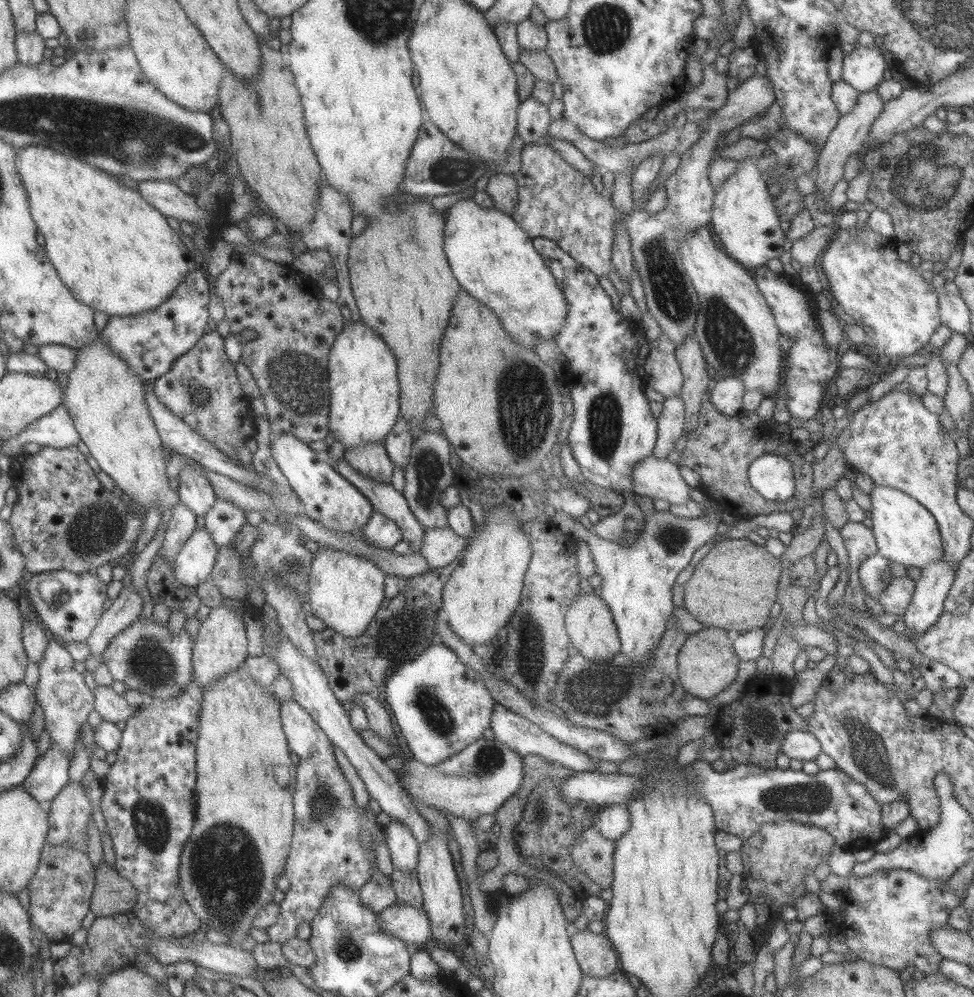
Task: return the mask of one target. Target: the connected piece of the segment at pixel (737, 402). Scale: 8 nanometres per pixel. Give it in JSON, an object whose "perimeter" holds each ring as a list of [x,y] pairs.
{"perimeter":[[[736,377],[723,378],[711,383],[707,396],[717,411],[733,416],[742,413],[742,396],[745,391],[743,382]]]}

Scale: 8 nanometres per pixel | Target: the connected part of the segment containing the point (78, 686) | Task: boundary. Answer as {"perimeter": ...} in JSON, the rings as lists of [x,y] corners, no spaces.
{"perimeter":[[[49,636],[43,657],[37,663],[38,680],[34,688],[34,696],[45,716],[43,729],[51,738],[50,749],[57,748],[66,754],[71,754],[75,750],[77,732],[94,709],[93,691],[83,682],[83,675],[73,670],[73,662],[63,643]]]}

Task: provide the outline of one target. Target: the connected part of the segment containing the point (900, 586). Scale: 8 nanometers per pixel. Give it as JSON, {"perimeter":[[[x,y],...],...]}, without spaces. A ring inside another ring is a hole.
{"perimeter":[[[907,575],[893,577],[887,587],[877,595],[877,601],[883,607],[884,612],[901,617],[912,599],[914,584],[915,581]]]}

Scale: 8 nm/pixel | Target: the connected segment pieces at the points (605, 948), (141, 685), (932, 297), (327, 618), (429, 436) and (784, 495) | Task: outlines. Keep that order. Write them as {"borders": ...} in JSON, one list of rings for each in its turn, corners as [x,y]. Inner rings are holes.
{"borders":[[[[587,928],[581,931],[573,930],[570,932],[570,945],[583,975],[606,977],[620,970],[617,952],[605,934],[591,933]]],[[[139,615],[127,628],[121,629],[121,632],[111,638],[101,654],[101,662],[108,668],[112,680],[123,682],[127,690],[147,694],[148,699],[167,700],[167,698],[177,696],[187,686],[187,682],[193,681],[193,667],[191,667],[193,643],[194,639],[191,639],[191,635],[185,629],[179,630],[177,634],[171,634],[166,623],[159,624],[159,622],[153,621],[151,616],[143,619]]],[[[853,227],[839,228],[837,235],[831,239],[829,247],[821,256],[819,268],[826,278],[824,286],[831,291],[838,307],[853,318],[855,324],[861,327],[868,337],[867,342],[863,343],[864,352],[873,359],[878,362],[898,360],[909,354],[914,354],[916,351],[921,351],[929,345],[929,336],[940,324],[939,292],[924,282],[917,268],[899,260],[894,240],[884,238],[865,227],[859,231]]],[[[319,547],[313,554],[309,579],[307,579],[309,582],[307,604],[309,604],[310,613],[316,615],[326,627],[332,628],[337,634],[355,638],[365,631],[385,598],[386,575],[373,561],[365,557],[350,555],[337,549]]],[[[425,431],[412,442],[407,465],[402,470],[404,487],[402,495],[407,505],[423,528],[441,529],[447,525],[446,509],[439,505],[439,497],[445,488],[453,484],[457,475],[449,465],[451,446],[442,431]]],[[[763,454],[747,466],[749,484],[765,500],[785,502],[793,496],[792,464],[783,456]]]]}

